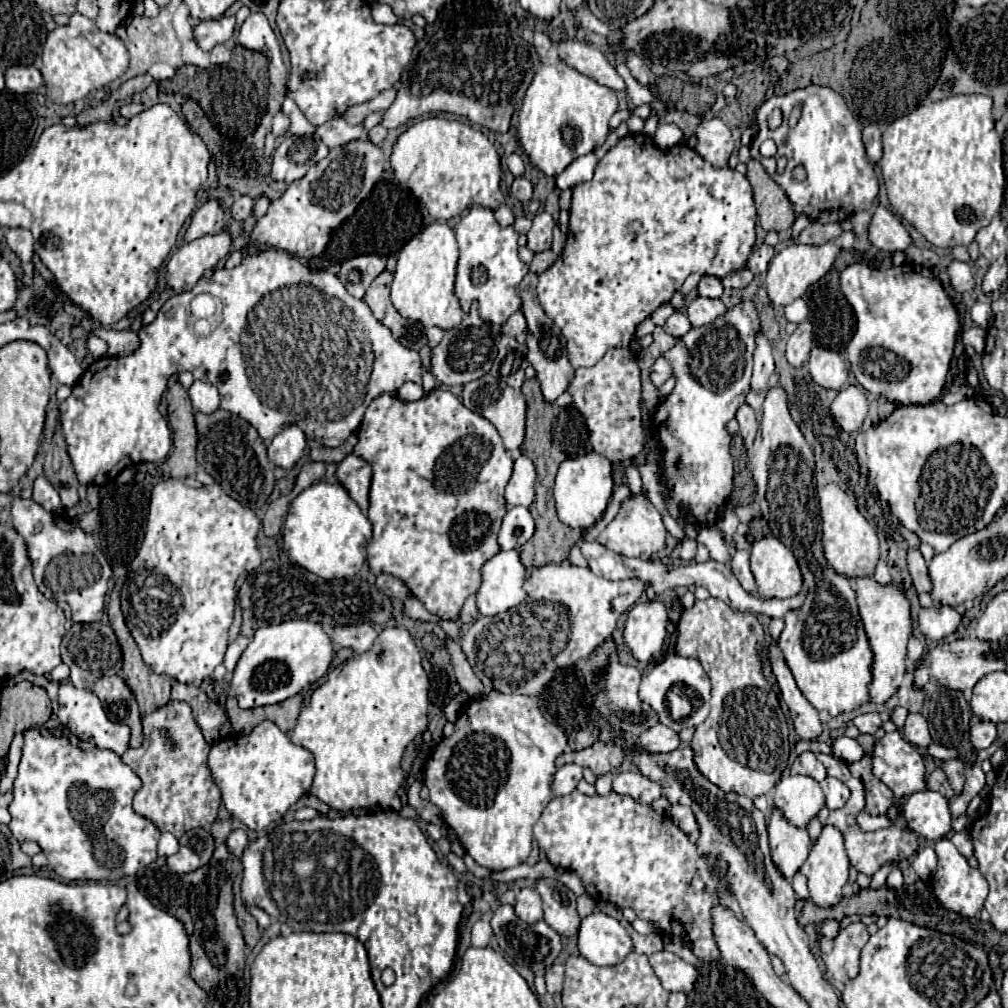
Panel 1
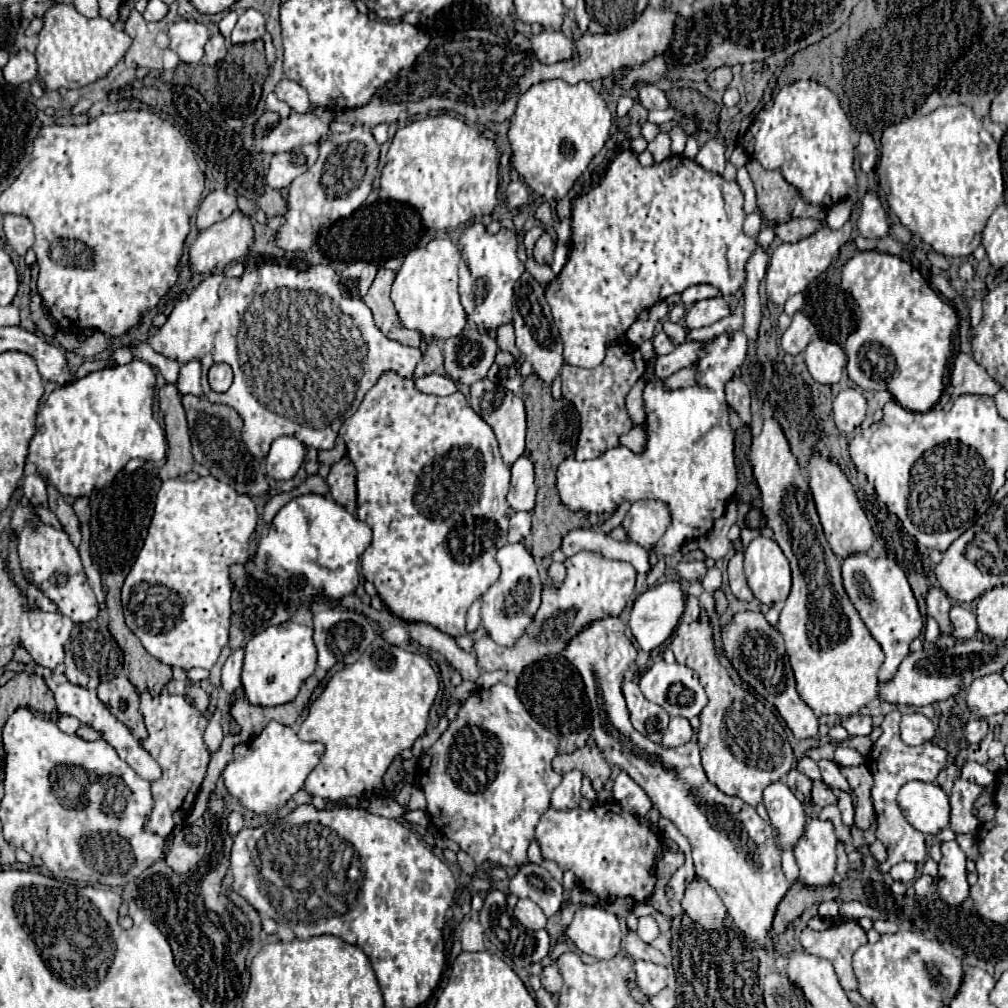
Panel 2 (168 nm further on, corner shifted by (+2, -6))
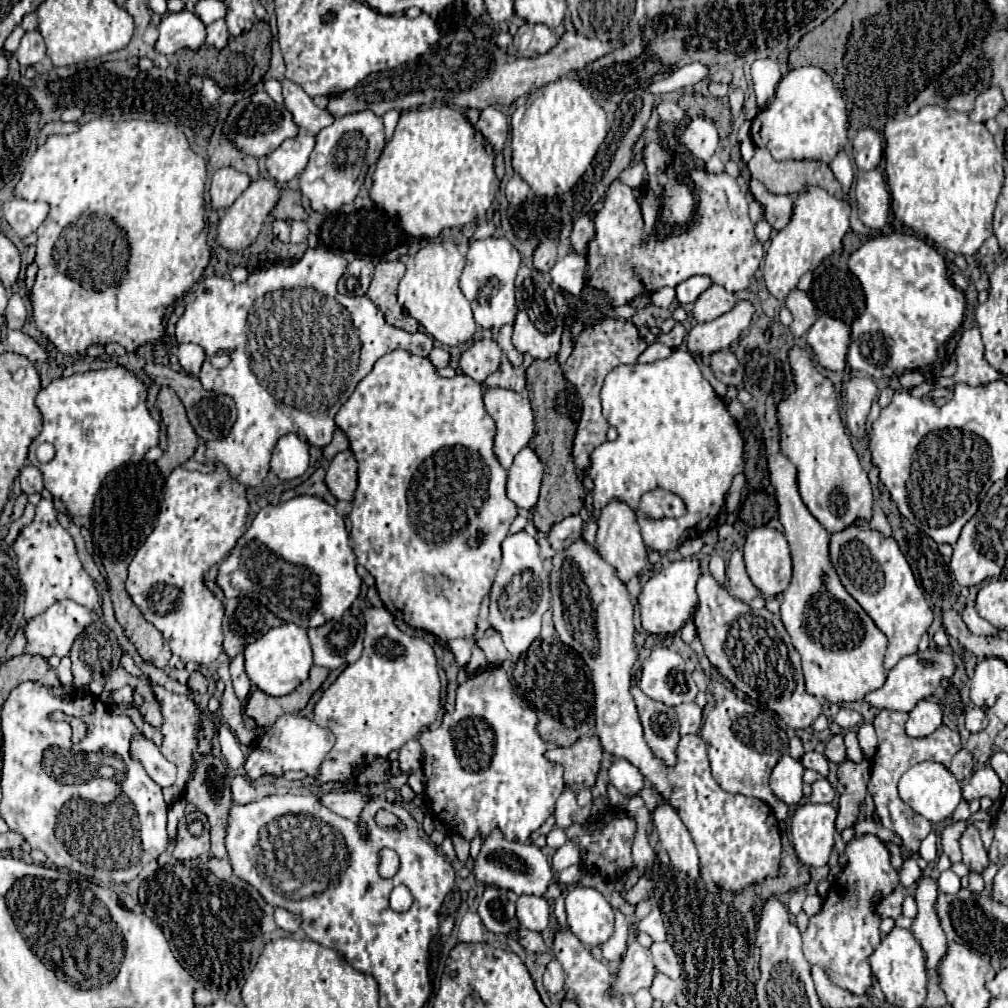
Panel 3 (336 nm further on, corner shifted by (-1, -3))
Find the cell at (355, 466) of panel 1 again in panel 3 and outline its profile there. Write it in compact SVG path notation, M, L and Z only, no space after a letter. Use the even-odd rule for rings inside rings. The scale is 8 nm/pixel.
M344 450L334 456L326 472L326 486L338 500L352 502L354 490L358 486L358 474L356 474L356 458L350 450Z

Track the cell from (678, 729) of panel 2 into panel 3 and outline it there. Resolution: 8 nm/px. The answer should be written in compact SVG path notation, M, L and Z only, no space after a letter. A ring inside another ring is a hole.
M694 702L676 706L676 714L678 714L678 722L680 722L680 736L696 734L700 730L700 726L702 726L702 710Z

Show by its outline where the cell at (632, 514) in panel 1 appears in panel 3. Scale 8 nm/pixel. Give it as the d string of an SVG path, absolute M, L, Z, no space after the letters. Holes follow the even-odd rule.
M650 490L640 498L640 512L650 520L680 518L684 510L684 502L668 490Z

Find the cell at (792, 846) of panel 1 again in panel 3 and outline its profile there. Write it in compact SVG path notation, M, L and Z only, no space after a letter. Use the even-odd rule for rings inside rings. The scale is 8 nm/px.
M784 754L770 774L770 788L786 806L800 804L802 800L802 772L804 766L792 760L790 754Z

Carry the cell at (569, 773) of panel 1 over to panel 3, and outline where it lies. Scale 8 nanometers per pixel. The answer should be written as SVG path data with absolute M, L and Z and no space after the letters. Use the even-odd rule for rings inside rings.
M564 788L564 792L560 794L558 802L556 802L556 828L566 828L570 826L574 814L578 810L578 804L576 804L576 792L572 788Z

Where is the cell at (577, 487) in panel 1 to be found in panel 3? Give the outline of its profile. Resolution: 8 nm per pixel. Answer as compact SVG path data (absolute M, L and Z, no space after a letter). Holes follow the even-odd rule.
M676 349L666 360L658 360L654 364L618 366L618 370L612 370L606 376L600 398L602 412L608 422L616 426L618 438L614 442L604 442L590 454L590 466L586 468L584 476L590 478L594 484L594 510L596 504L602 504L602 500L628 500L628 506L638 514L640 496L648 490L664 488L670 492L678 492L678 496L686 504L686 514L678 520L664 518L662 522L646 522L642 516L638 516L636 520L642 530L646 548L666 554L670 550L678 550L684 540L704 534L714 518L720 514L732 478L744 470L744 440L740 436L736 420L728 414L724 402L703 378L693 355L687 350Z

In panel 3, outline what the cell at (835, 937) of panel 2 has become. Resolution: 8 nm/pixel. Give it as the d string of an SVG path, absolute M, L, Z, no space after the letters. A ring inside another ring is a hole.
M872 834L854 838L846 846L846 856L848 864L832 884L822 910L810 918L810 924L802 934L802 944L806 960L810 964L822 966L836 986L846 988L852 994L864 994L872 986L868 956L882 938L882 918L874 910L874 894L882 890L882 894L888 896L900 884L900 878L890 864L890 854L884 842L880 842Z

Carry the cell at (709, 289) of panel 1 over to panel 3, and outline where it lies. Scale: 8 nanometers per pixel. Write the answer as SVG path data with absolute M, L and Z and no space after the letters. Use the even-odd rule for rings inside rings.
M694 276L694 278L688 278L686 282L678 284L676 286L676 298L680 304L688 304L688 302L694 302L704 290L708 290L712 286L712 280L706 278L706 276Z

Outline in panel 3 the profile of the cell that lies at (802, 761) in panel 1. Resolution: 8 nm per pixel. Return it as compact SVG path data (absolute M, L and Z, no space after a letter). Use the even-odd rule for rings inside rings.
M806 752L806 754L802 756L802 766L804 766L804 768L812 768L812 770L820 772L822 776L828 774L828 760L826 760L826 756L820 754L820 752Z

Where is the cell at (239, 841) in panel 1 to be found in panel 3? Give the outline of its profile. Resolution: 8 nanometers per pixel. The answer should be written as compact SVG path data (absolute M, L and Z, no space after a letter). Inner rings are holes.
M236 776L232 780L232 798L236 804L244 806L244 804L250 804L254 802L254 788L252 788L252 782L244 776Z

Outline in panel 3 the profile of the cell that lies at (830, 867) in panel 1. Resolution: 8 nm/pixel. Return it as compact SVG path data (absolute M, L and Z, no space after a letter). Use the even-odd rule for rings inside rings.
M800 804L790 818L792 844L804 866L826 866L834 848L836 810L830 804Z

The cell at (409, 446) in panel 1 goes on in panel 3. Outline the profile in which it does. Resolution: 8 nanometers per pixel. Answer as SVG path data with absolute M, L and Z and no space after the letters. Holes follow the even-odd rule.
M394 350L378 358L378 362L374 364L374 370L356 386L346 406L342 406L342 410L336 414L336 426L348 436L350 448L358 460L358 488L354 494L352 512L348 516L352 548L358 558L358 564L364 566L374 576L378 594L386 610L390 610L394 618L404 620L408 626L426 630L442 640L472 638L476 634L476 616L480 610L480 602L484 596L490 594L490 586L502 562L502 540L508 536L510 524L516 518L516 506L506 496L508 472L500 466L494 454L496 424L484 408L482 386L472 378L466 378L464 374L456 374L454 378L440 378L436 376L436 368L430 364L428 358L420 358L404 350Z

